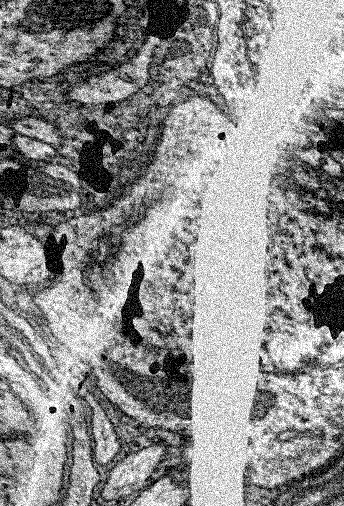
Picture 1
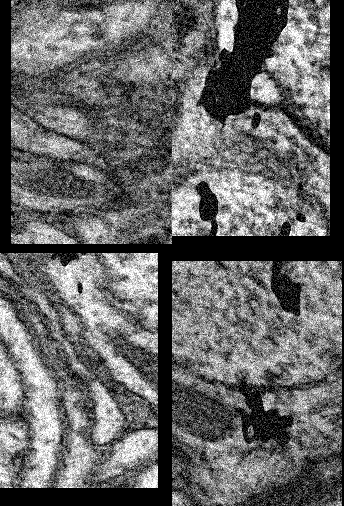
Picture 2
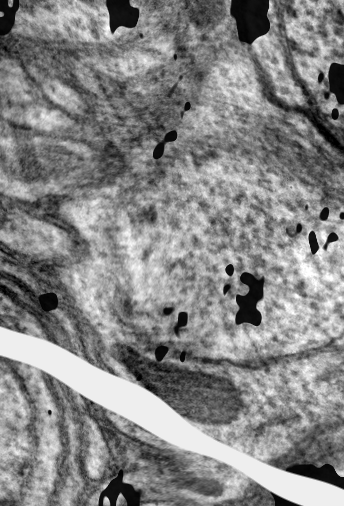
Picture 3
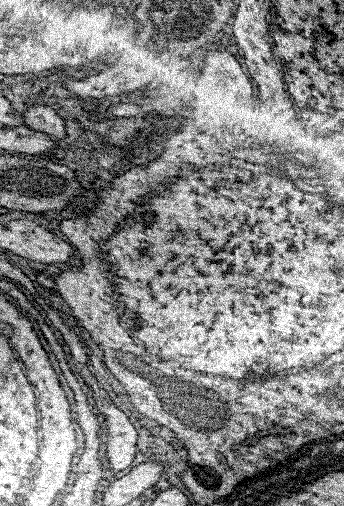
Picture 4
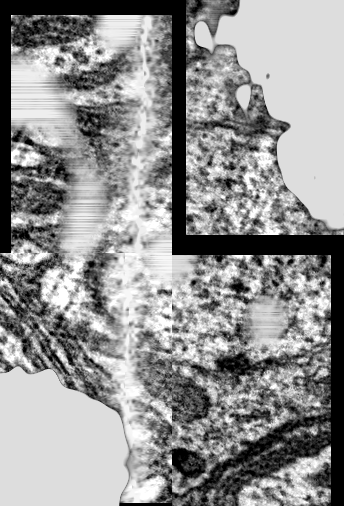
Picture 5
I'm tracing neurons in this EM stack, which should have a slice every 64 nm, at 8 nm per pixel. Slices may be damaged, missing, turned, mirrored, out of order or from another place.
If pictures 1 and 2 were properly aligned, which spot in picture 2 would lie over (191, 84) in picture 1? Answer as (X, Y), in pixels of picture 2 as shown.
(200, 65)

